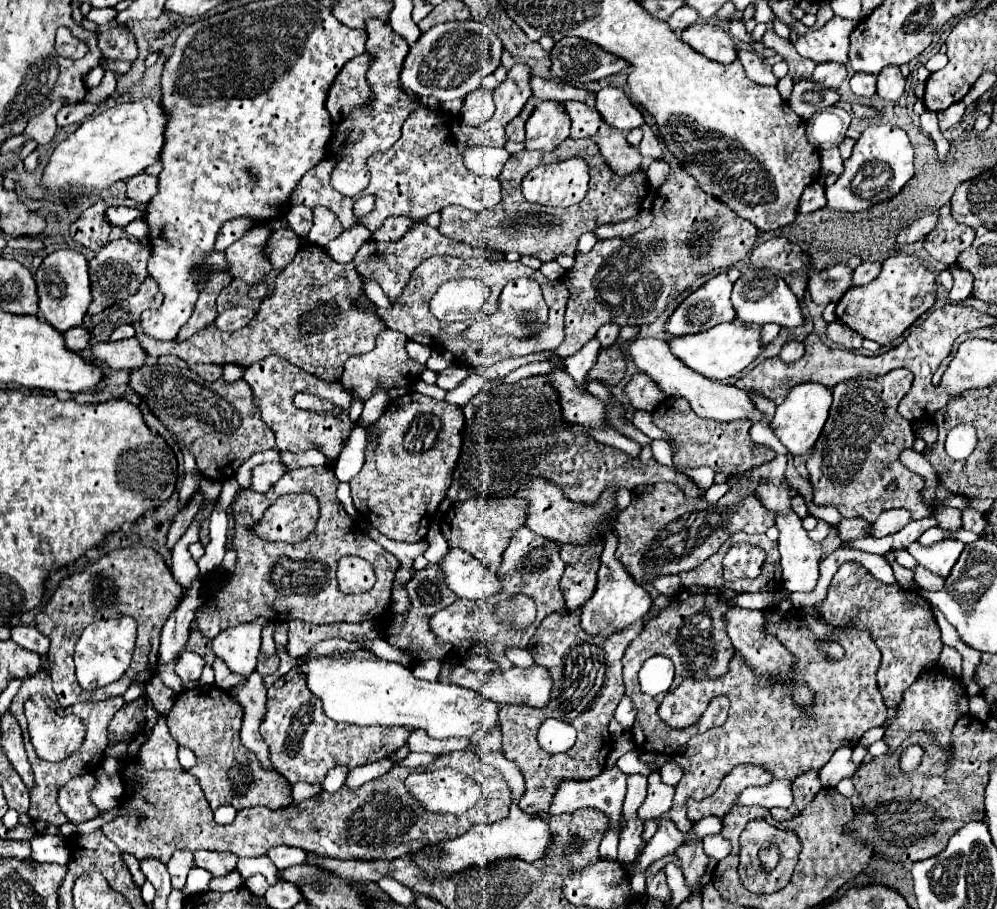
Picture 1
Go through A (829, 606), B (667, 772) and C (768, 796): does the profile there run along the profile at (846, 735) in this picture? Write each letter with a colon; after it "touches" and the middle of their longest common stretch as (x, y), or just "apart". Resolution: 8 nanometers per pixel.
A: touches (880, 660)
B: touches (680, 769)
C: touches (783, 778)

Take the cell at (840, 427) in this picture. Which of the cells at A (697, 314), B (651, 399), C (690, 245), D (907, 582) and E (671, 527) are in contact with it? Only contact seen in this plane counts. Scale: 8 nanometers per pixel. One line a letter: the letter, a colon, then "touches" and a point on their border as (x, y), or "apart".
A: apart
B: apart
C: apart
D: apart
E: apart

